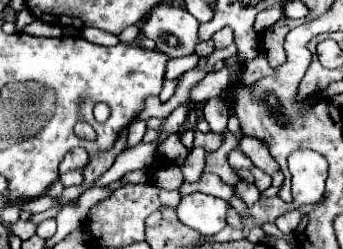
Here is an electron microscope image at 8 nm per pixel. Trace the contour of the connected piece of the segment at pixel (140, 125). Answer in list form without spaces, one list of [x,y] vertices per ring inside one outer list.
[[[144,120],[133,121],[128,127],[127,144],[128,148],[139,144],[146,132],[146,122]]]

